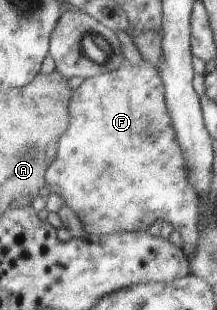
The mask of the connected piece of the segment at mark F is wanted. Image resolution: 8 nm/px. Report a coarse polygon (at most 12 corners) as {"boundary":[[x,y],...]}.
{"boundary":[[141,57],[84,78],[44,172],[86,234],[156,220],[198,197]]}

